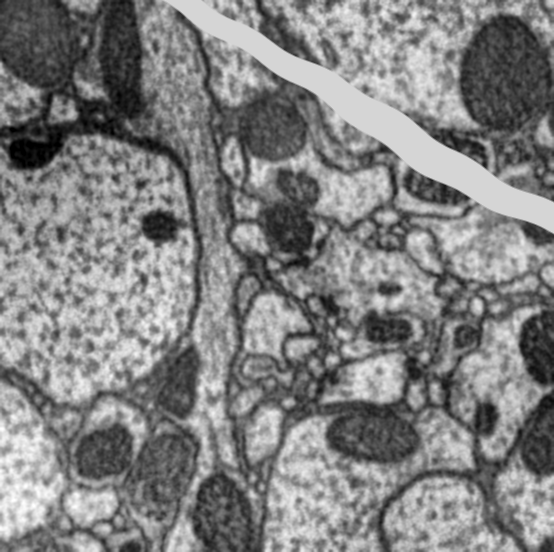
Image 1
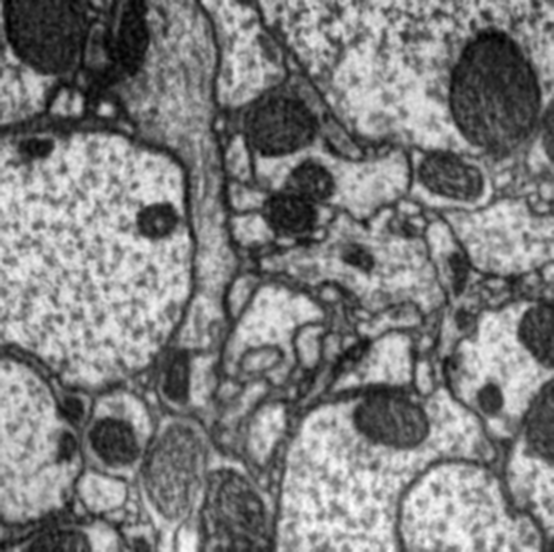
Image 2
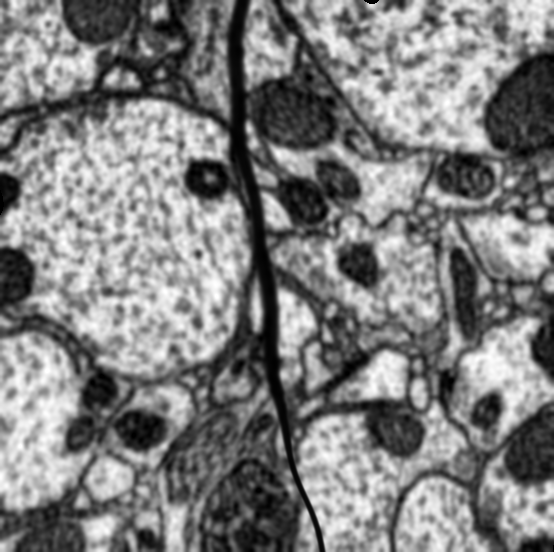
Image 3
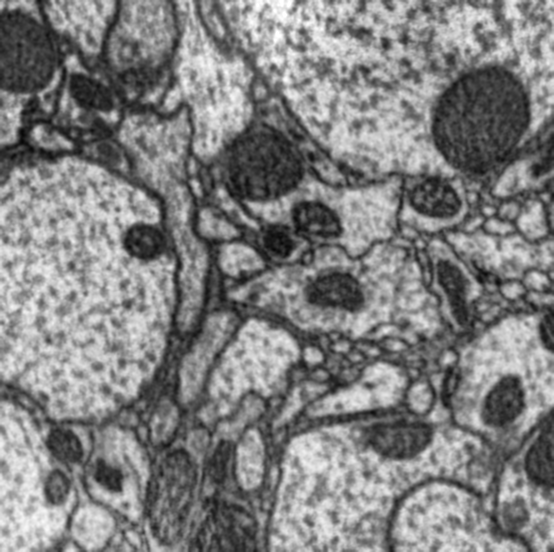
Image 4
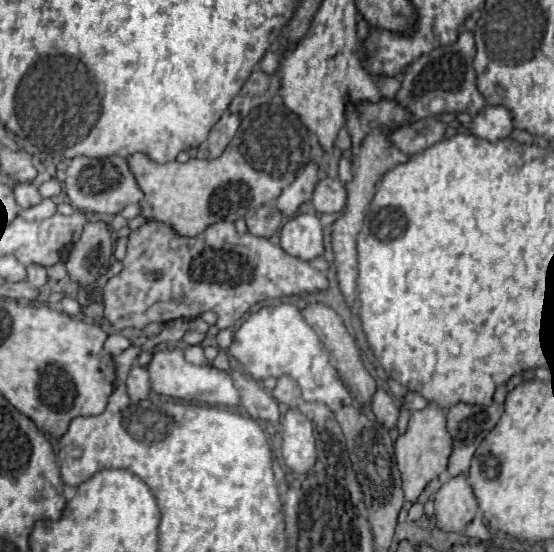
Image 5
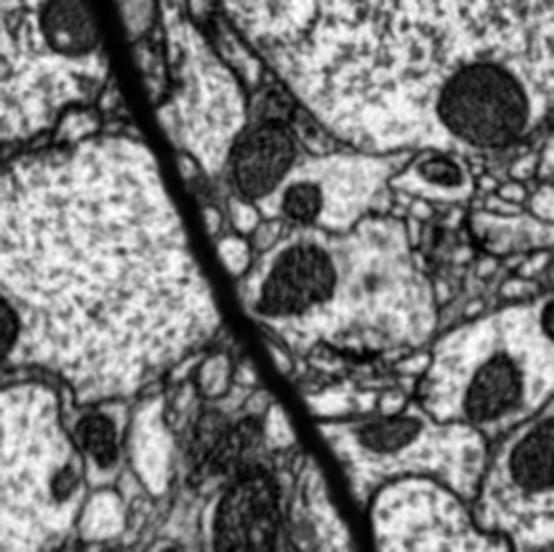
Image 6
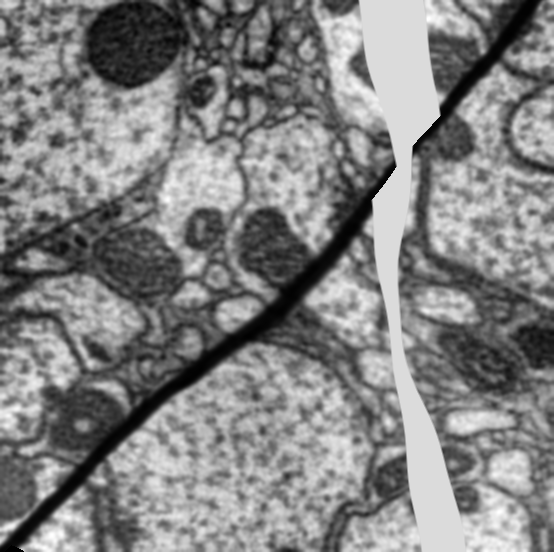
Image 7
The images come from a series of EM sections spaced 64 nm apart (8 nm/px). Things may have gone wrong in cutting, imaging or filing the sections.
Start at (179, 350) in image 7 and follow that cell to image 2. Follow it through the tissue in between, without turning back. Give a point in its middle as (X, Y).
(243, 198)

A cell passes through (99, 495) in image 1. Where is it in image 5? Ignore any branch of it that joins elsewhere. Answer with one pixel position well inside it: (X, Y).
(455, 506)

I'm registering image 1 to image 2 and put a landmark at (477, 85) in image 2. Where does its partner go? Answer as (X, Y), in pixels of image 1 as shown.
(490, 71)

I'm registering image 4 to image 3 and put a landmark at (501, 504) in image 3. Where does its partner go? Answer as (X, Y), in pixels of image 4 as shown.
(526, 510)

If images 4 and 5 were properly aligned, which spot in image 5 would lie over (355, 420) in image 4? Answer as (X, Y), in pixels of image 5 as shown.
(192, 404)

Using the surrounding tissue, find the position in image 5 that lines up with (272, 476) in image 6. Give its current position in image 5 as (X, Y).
(305, 506)

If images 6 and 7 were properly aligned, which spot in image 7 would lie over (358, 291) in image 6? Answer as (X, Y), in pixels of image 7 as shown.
(284, 180)

